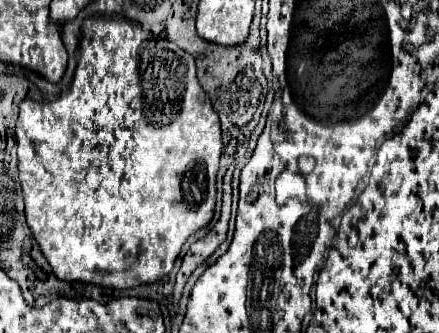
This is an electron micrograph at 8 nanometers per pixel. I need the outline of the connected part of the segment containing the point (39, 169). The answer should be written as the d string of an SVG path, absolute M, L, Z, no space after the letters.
M90 16L84 20L82 38L80 38L80 62L70 92L56 98L54 102L34 102L28 98L22 100L18 122L16 122L16 140L18 140L18 170L20 170L24 204L26 204L26 220L34 234L34 240L38 242L40 250L44 252L54 274L60 280L66 282L78 280L78 282L88 282L88 284L118 288L118 290L152 284L172 270L188 236L204 228L214 216L216 172L222 154L222 134L220 134L218 114L214 112L210 98L198 84L196 60L192 54L182 50L176 42L154 36L152 32L144 30L140 24L132 20L110 18L110 16Z

